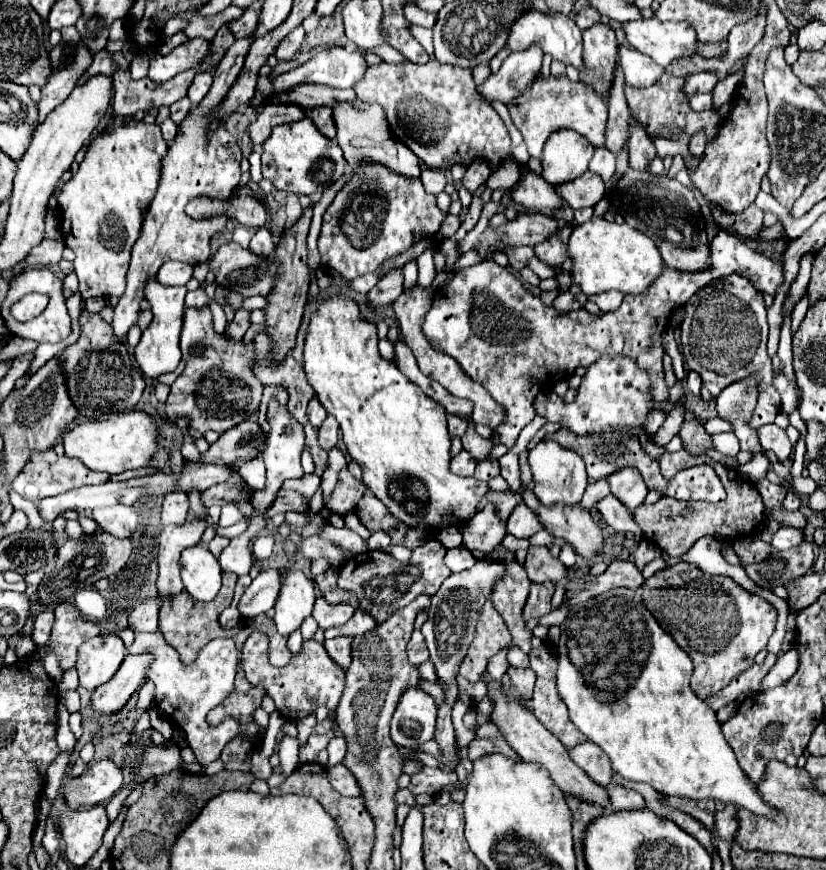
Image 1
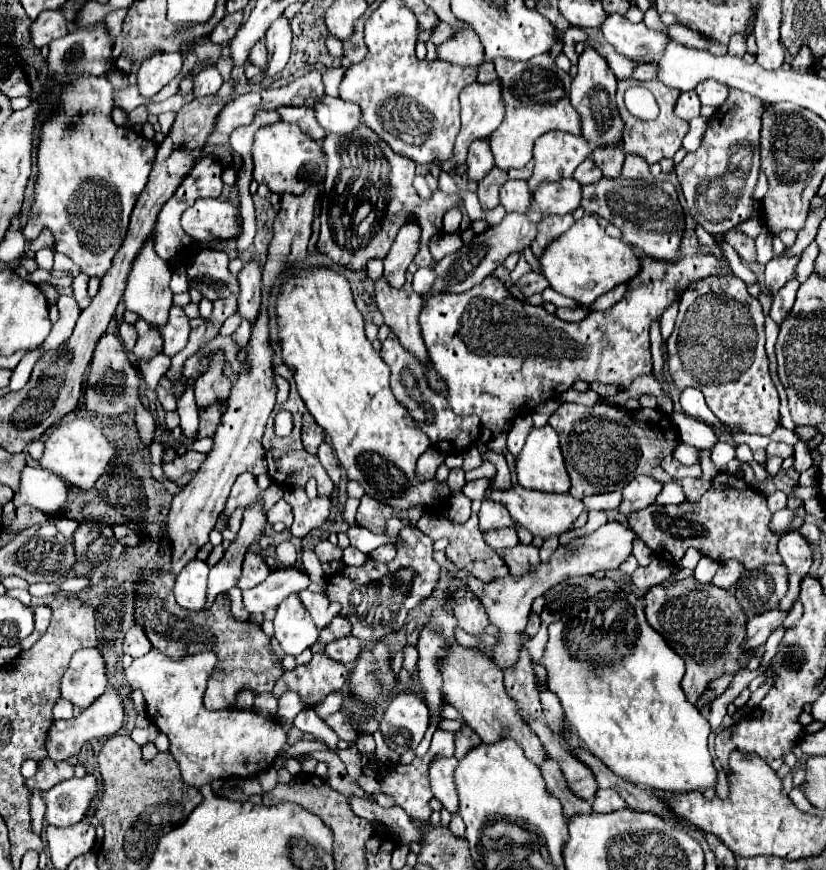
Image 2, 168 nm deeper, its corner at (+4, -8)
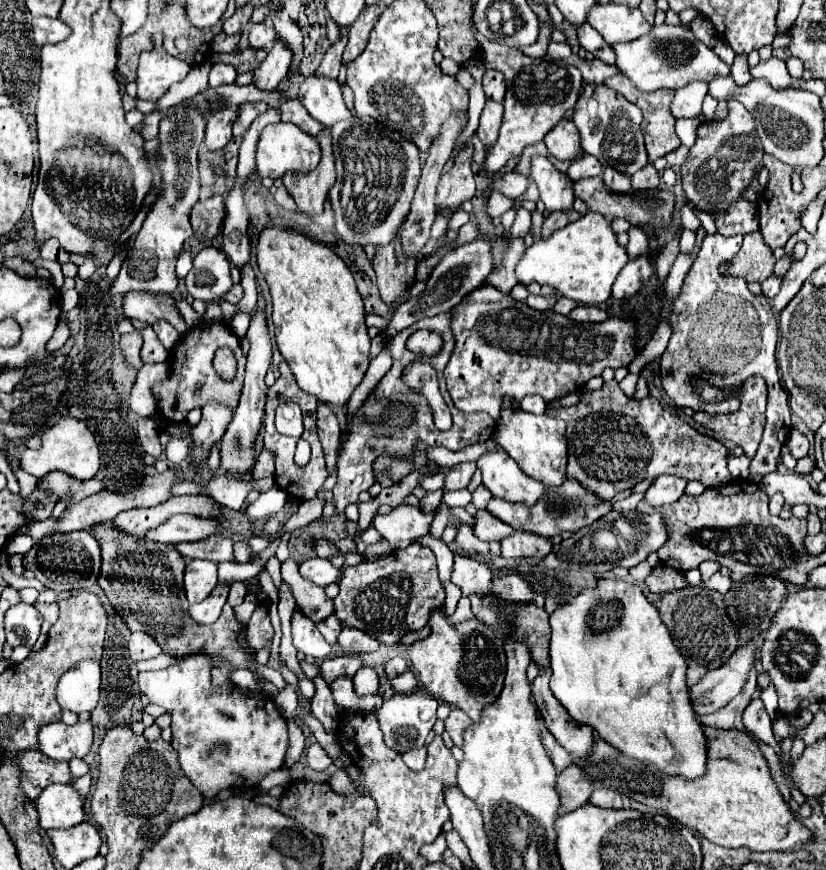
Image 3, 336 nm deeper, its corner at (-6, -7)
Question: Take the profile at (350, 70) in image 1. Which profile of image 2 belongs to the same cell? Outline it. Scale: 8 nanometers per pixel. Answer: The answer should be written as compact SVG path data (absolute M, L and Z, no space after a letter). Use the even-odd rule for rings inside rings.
M328 68L324 70L324 86L328 96L338 96L338 84L342 82L344 70L342 68Z

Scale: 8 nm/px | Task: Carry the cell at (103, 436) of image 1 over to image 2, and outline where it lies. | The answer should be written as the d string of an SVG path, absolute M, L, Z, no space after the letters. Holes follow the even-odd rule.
M76 418L72 422L62 422L54 426L52 434L44 442L44 454L40 460L36 460L36 464L40 468L52 470L72 486L92 488L94 482L100 478L100 474L104 474L104 470L110 466L114 452L116 452L114 442L104 438L102 430L96 430L96 426L90 420Z

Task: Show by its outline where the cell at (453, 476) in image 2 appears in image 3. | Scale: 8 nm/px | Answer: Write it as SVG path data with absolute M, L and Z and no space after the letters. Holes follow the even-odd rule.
M460 463L460 465L452 467L452 469L448 469L444 489L456 491L456 489L468 487L468 483L470 483L474 471L476 471L476 463Z

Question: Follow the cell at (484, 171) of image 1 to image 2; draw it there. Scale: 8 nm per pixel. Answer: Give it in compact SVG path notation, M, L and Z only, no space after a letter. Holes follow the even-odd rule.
M486 138L474 140L468 148L468 178L470 180L482 180L492 168L494 168L494 156L490 150L490 142Z

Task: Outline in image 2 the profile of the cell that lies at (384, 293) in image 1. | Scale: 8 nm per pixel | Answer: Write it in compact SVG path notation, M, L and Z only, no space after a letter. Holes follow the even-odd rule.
M410 216L408 222L398 230L396 240L384 258L384 276L388 278L390 286L398 288L404 286L404 274L420 250L420 226Z

